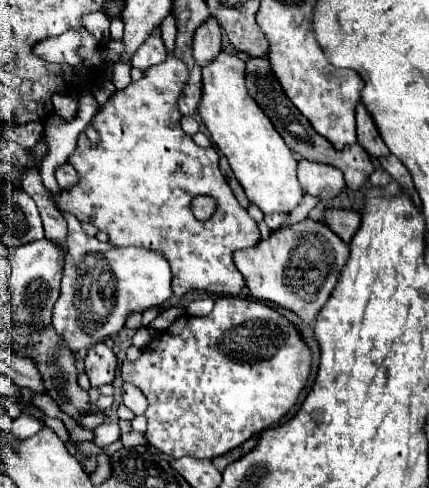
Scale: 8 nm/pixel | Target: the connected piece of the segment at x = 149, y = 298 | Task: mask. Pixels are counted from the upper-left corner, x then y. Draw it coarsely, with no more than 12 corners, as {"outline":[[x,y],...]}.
{"outline":[[68,222],[52,326],[76,352],[172,296],[160,252]]}

